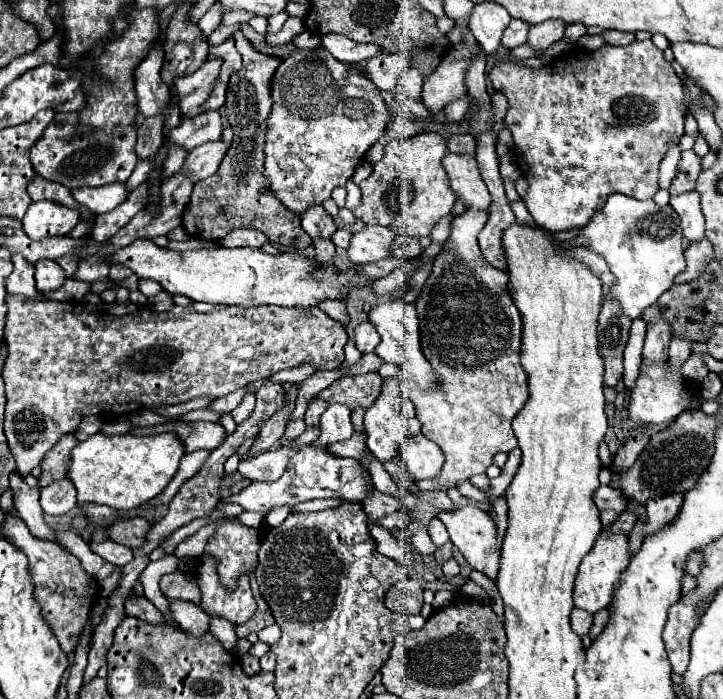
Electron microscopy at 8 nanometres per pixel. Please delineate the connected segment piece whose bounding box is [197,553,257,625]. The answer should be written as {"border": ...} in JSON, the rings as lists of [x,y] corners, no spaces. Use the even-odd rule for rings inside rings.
{"border":[[[201,555],[201,567],[197,571],[197,583],[201,587],[201,607],[209,615],[223,615],[229,621],[241,625],[255,613],[255,599],[249,585],[249,575],[239,575],[237,587],[229,591],[221,585],[217,575],[217,561],[211,555]]]}

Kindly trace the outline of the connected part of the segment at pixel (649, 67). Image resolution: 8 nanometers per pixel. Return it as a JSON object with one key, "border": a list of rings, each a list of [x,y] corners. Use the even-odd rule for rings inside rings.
{"border":[[[651,39],[625,47],[603,45],[597,51],[567,53],[541,69],[501,61],[491,69],[489,79],[509,99],[505,125],[513,133],[515,161],[529,183],[523,203],[539,227],[549,233],[579,229],[601,211],[613,193],[637,199],[651,199],[657,193],[659,163],[669,145],[683,135],[685,113],[681,79]]]}

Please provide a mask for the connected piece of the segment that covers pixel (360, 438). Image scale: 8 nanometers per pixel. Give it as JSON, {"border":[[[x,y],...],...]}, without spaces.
{"border":[[[355,433],[351,439],[343,441],[343,443],[333,443],[333,447],[327,447],[327,451],[331,455],[337,457],[353,457],[353,459],[361,459],[367,453],[367,445],[365,445],[365,435]]]}

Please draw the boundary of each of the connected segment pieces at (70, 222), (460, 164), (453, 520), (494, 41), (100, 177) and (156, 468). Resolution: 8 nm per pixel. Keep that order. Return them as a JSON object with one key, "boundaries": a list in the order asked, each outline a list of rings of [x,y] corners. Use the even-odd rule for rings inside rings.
{"boundaries":[[[[55,201],[31,203],[23,217],[23,229],[31,239],[43,239],[49,235],[67,235],[81,219],[79,209]]],[[[449,153],[443,159],[443,167],[449,177],[449,185],[457,199],[463,201],[465,207],[485,209],[491,207],[491,195],[479,175],[477,161],[471,155],[453,155]]],[[[467,503],[467,505],[455,507],[455,511],[439,511],[437,517],[445,523],[453,545],[463,553],[467,563],[473,569],[485,573],[489,579],[495,581],[497,579],[497,569],[499,569],[499,553],[495,549],[495,523],[489,517],[489,513],[481,511],[473,503]]],[[[495,3],[475,5],[469,19],[469,29],[483,47],[485,55],[493,55],[499,49],[503,31],[509,25],[509,21],[511,15],[507,15],[507,11],[501,5]]],[[[57,113],[41,139],[31,147],[31,163],[41,177],[57,181],[69,189],[99,187],[129,179],[137,163],[135,143],[135,125],[117,125],[111,133],[105,133],[103,129],[79,133],[79,113]]],[[[95,433],[89,439],[81,441],[73,451],[71,451],[71,465],[67,471],[67,477],[73,481],[77,489],[77,501],[79,505],[83,503],[99,503],[99,505],[109,505],[113,509],[133,509],[155,495],[159,495],[167,483],[173,479],[173,475],[179,469],[179,461],[185,455],[185,447],[181,447],[181,439],[177,435],[161,433],[161,435],[105,435],[105,433]]]]}

